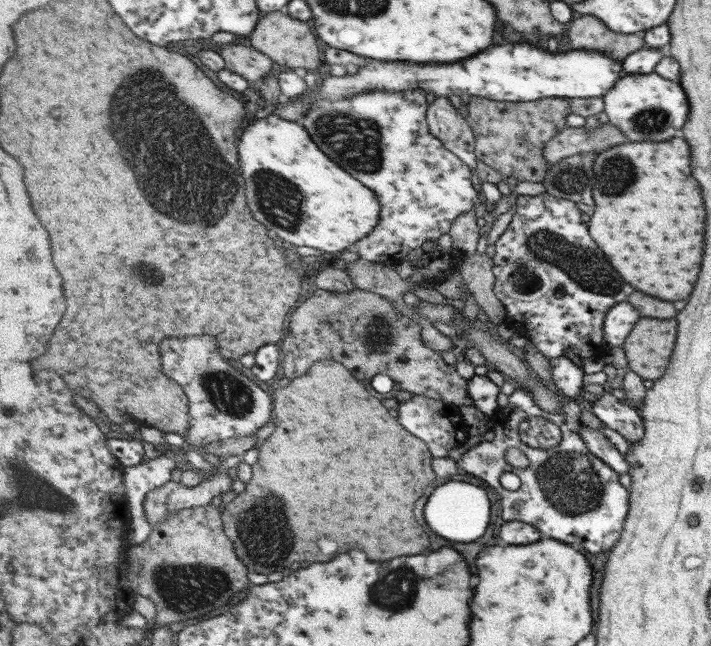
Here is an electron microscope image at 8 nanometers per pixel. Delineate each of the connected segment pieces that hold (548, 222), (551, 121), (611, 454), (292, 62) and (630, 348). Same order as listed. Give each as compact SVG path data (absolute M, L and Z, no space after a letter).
M548 192L518 197L514 220L497 241L495 254L495 291L509 315L515 319L514 329L532 339L551 359L568 356L568 352L574 352L583 359L604 358L611 349L605 338L606 316L610 308L625 302L634 288L618 276L596 242L588 236L588 226L576 201Z
M472 97L468 106L469 121L478 140L479 160L496 166L500 172L504 160L504 166L514 168L522 180L541 183L553 166L546 158L546 145L568 128L568 116L572 113L570 100L556 97L518 103Z
M583 425L583 436L585 436L587 447L591 452L601 458L605 464L610 465L618 475L629 473L629 465L625 456L622 456L617 448L609 442L605 432L588 429Z
M286 10L262 16L257 30L250 36L251 44L258 50L276 60L280 69L306 68L304 71L316 70L322 66L322 48L308 22L292 18Z
M642 318L642 324L634 328L629 338L622 344L629 369L634 371L638 376L646 380L658 380L672 356L677 339L676 320L654 320L654 318Z

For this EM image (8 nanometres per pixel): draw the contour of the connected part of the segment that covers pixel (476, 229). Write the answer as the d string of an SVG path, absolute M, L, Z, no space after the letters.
M476 209L460 215L451 232L453 246L458 251L465 253L468 257L478 252L480 237L486 229L480 228L480 220L478 220L478 217Z

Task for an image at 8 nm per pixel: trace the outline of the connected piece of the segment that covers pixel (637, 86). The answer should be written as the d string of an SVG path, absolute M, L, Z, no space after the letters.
M654 71L650 74L624 74L603 99L609 123L626 134L632 142L662 142L674 136L682 136L689 104L679 82L665 80Z

